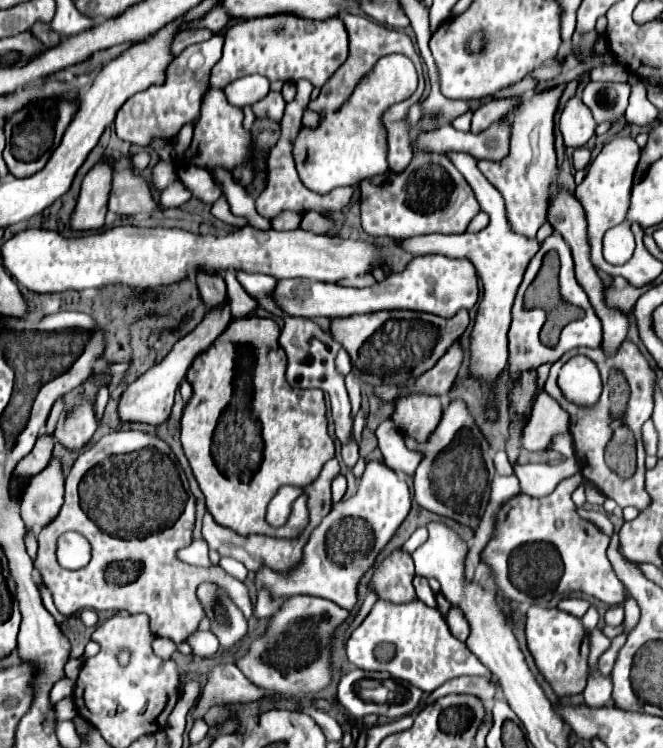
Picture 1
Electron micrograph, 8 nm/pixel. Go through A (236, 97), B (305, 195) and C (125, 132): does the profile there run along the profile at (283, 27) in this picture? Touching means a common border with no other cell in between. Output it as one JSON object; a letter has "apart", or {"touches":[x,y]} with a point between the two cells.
{"A":{"touches":[248,75]},"B":{"touches":[304,79]},"C":{"touches":[218,60]}}

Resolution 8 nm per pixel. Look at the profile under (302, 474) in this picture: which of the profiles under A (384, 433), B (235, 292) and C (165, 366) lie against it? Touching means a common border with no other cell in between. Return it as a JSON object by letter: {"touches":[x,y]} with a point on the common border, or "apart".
{"A":"apart","B":{"touches":[242,316]},"C":{"touches":[206,348]}}

